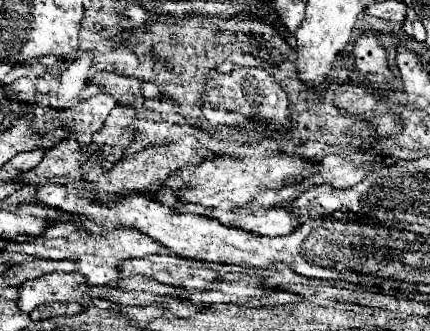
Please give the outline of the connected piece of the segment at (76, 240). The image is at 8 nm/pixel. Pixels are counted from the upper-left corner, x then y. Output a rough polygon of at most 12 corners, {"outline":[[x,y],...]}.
{"outline":[[89,218],[83,238],[57,222],[25,256],[73,260],[91,286],[119,278],[117,262],[165,250],[137,230],[105,232]]}

